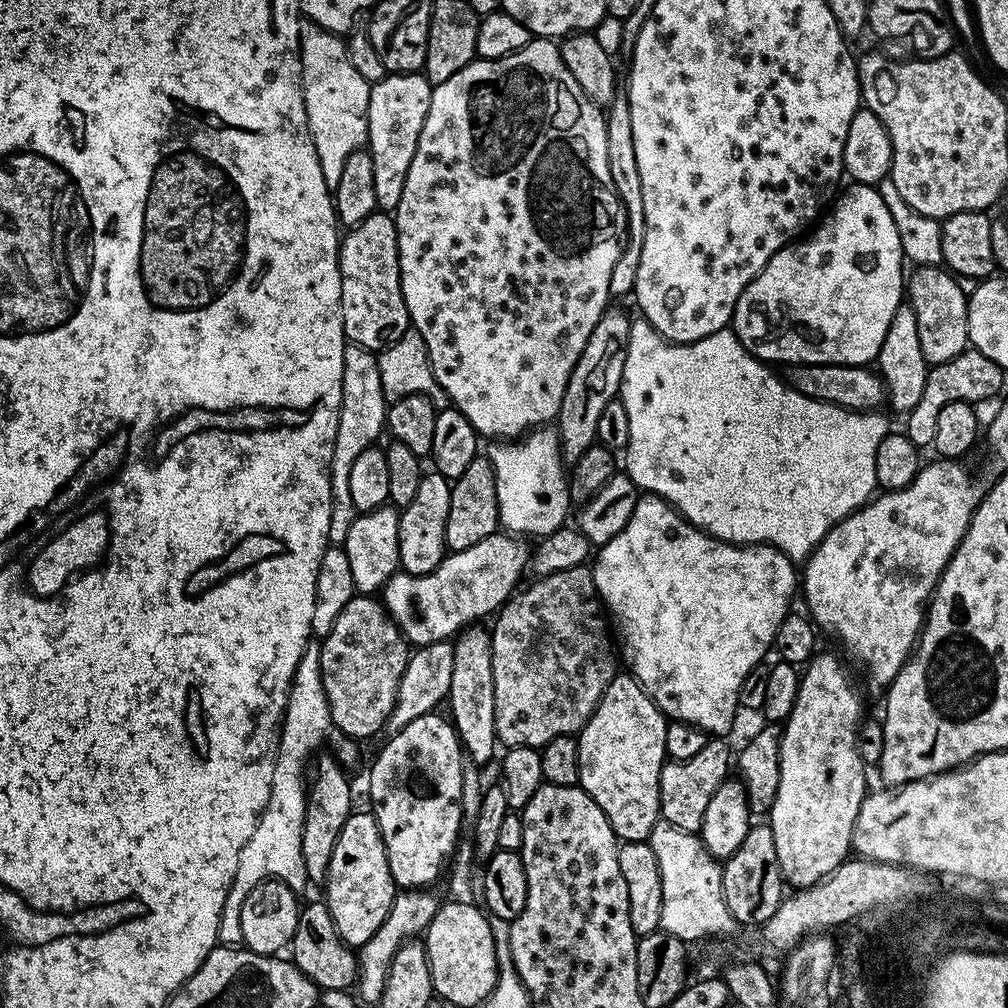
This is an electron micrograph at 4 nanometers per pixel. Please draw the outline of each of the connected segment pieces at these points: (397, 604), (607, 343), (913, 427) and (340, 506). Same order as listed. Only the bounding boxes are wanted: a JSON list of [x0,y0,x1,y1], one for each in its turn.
[[382,534,530,646],[554,306,631,466],[906,346,1005,450],[329,343,386,545]]

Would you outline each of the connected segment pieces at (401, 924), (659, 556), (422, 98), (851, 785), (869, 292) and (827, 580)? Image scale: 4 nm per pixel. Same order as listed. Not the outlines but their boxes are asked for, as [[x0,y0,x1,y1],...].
[[356,889,442,1005],[590,494,798,738],[366,72,433,213],[770,656,866,889],[730,182,906,366],[802,458,986,689]]

